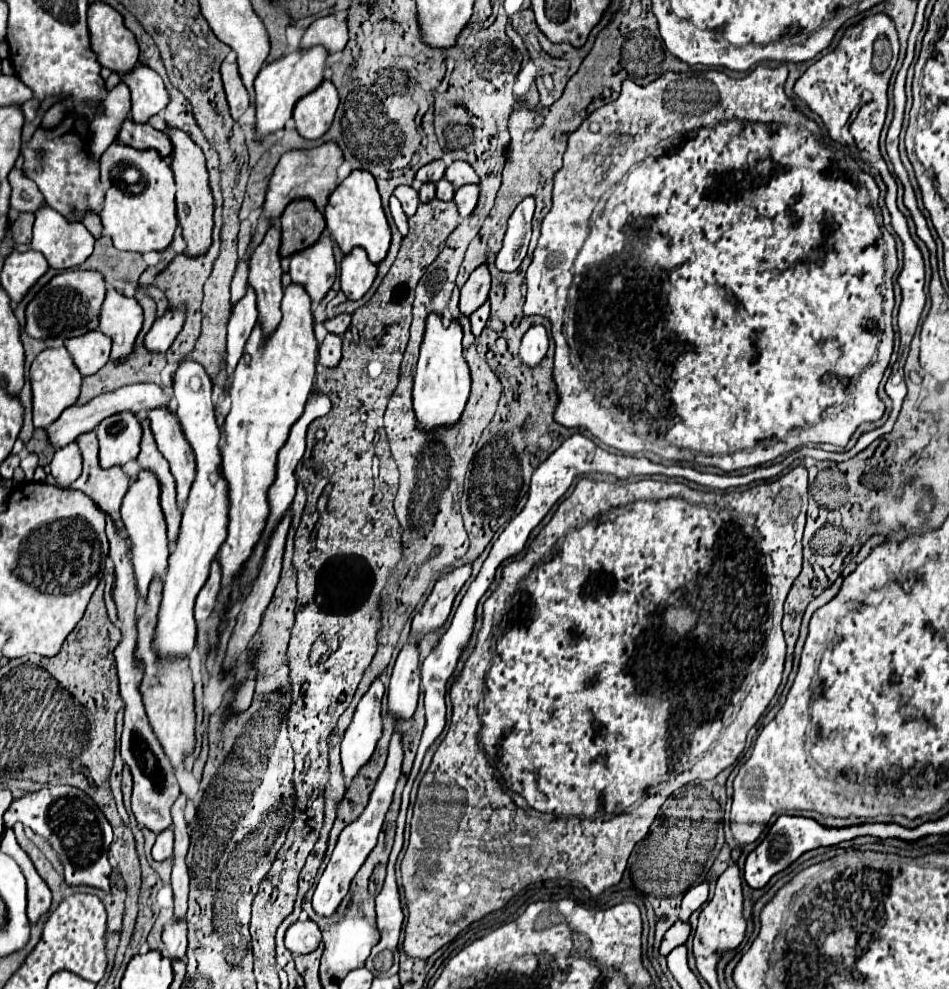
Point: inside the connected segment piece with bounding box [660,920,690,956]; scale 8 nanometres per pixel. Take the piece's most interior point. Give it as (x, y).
(678, 934)

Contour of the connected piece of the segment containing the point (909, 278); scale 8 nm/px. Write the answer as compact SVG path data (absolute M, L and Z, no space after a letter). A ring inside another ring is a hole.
M884 178L884 184L886 184L886 208L890 210L890 216L892 216L892 228L894 232L900 236L900 240L904 242L904 268L898 276L898 284L902 288L902 304L900 304L900 312L898 312L898 328L900 328L900 334L902 334L902 346L900 346L900 356L908 354L908 348L910 348L910 340L916 332L916 326L920 322L920 314L922 314L922 308L924 308L924 302L926 302L926 294L924 294L924 262L922 262L922 254L918 250L918 246L914 244L910 232L908 232L908 224L906 224L906 218L902 216L902 212L898 210L896 206L896 180L894 178Z

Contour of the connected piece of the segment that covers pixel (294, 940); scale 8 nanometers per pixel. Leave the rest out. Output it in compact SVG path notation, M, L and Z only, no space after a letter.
M298 920L286 930L286 948L292 954L308 954L320 946L320 928L312 920Z

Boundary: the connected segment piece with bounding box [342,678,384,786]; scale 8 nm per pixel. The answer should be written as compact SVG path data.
M378 678L360 700L352 724L344 734L342 772L348 786L358 776L360 768L368 764L382 736L382 716L380 716L382 696L384 696L384 686L382 680Z

